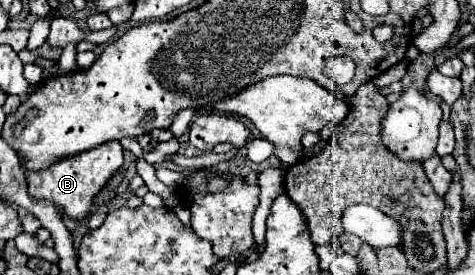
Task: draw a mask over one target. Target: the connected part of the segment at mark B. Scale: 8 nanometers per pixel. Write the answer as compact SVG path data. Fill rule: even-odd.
M109 141L101 147L67 157L65 161L61 159L57 165L53 165L41 173L31 173L27 177L29 197L47 201L55 207L61 207L63 215L67 215L73 221L83 221L93 211L95 197L101 193L101 189L107 185L107 181L121 169L121 165L123 165L123 149L121 149L119 141Z

